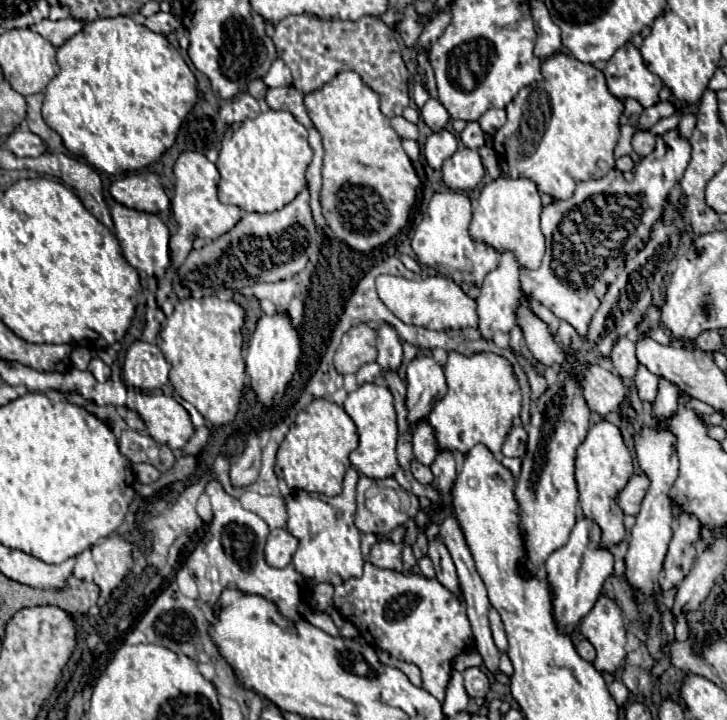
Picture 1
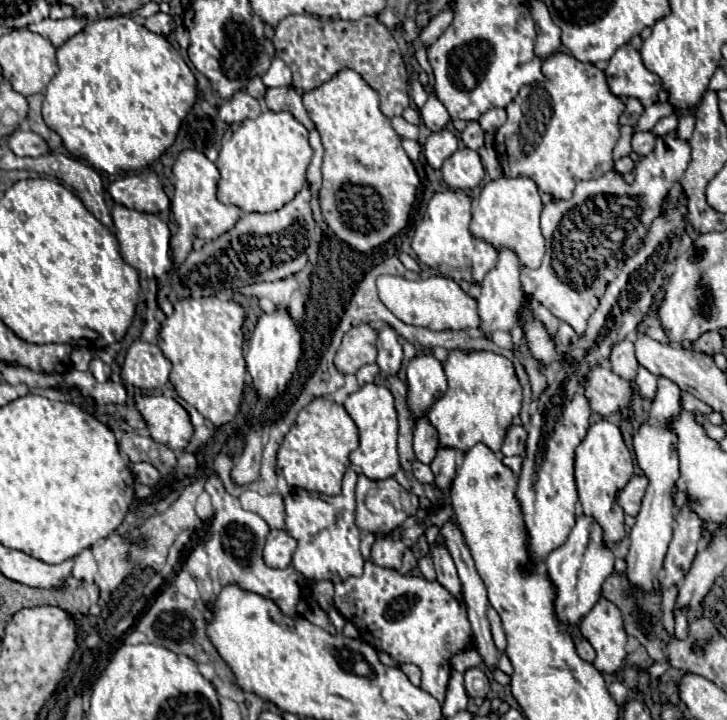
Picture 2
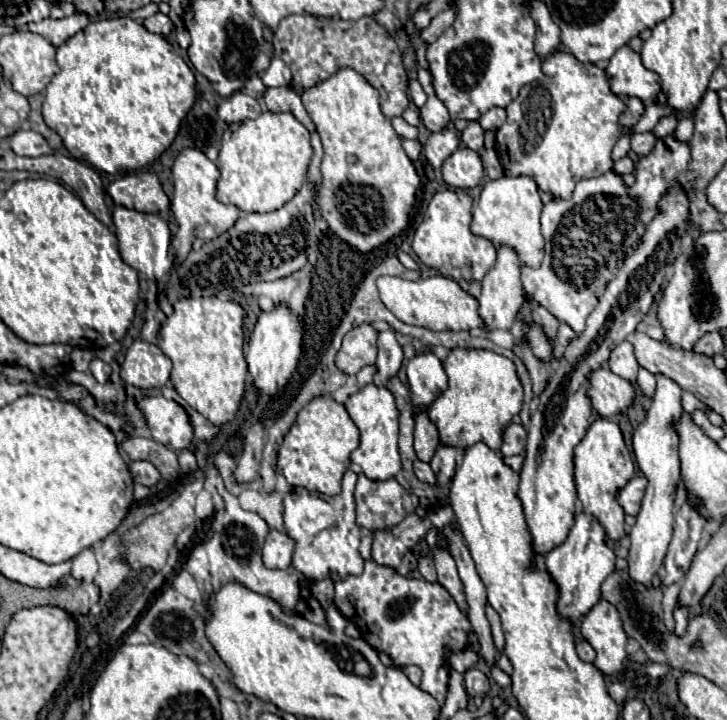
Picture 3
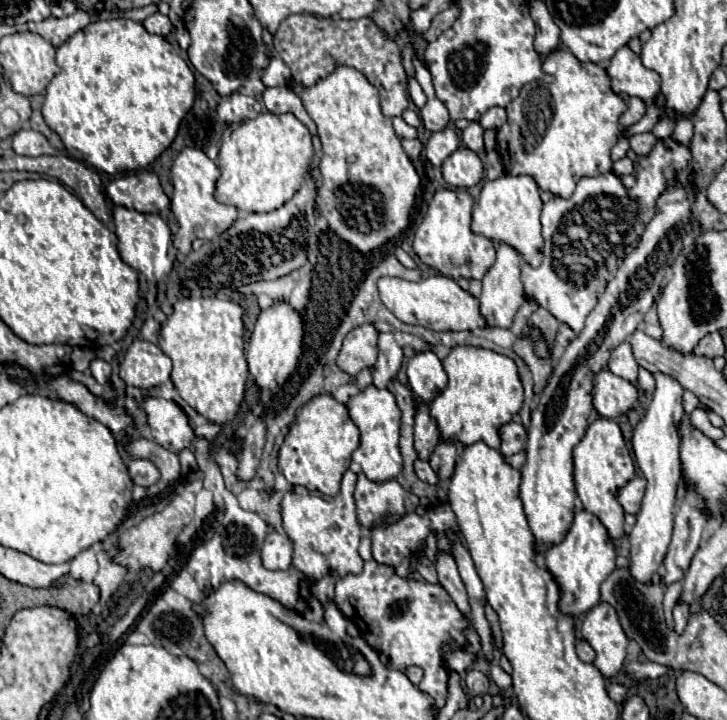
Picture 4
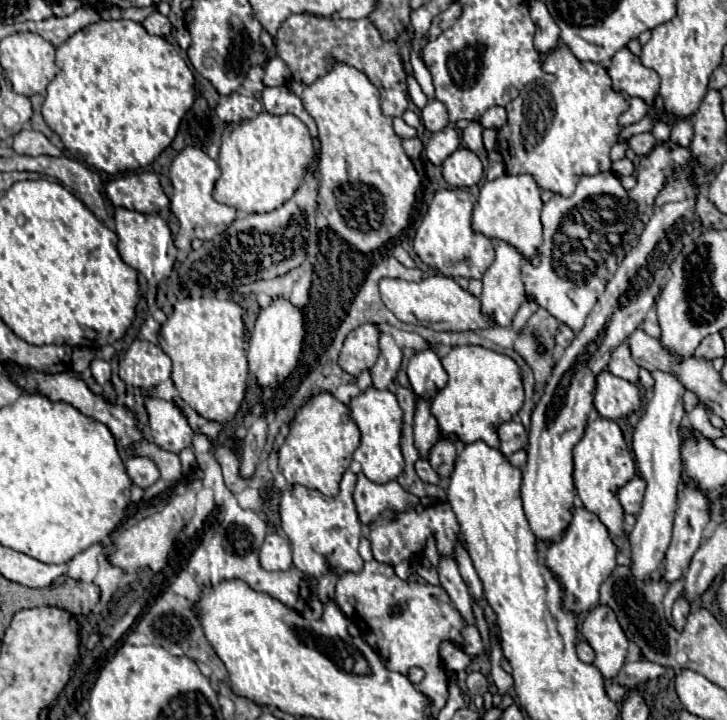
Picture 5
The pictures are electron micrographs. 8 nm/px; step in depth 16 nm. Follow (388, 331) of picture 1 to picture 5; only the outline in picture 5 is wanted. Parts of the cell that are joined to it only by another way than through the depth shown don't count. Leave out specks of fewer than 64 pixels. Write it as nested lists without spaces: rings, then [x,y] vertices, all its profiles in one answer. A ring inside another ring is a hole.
[[[380,334],[378,344],[380,344],[380,356],[372,368],[372,380],[374,380],[376,388],[384,390],[396,378],[396,372],[402,362],[402,350],[396,346],[392,334]]]

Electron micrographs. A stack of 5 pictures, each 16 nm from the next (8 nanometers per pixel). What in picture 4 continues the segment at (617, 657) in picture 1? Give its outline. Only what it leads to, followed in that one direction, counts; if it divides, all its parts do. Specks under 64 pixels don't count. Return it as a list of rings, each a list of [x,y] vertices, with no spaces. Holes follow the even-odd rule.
[[[598,602],[586,614],[580,632],[596,650],[596,660],[592,664],[608,678],[616,676],[624,666],[626,646],[628,646],[628,638],[620,628],[616,612],[612,612],[608,604]]]

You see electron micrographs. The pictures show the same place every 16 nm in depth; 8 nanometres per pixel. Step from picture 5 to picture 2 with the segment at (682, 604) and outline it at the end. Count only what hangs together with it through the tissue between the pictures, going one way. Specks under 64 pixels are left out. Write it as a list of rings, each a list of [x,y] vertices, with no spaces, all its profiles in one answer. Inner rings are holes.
[[[686,610],[676,612],[676,638],[684,638],[688,634],[688,620],[686,620]]]

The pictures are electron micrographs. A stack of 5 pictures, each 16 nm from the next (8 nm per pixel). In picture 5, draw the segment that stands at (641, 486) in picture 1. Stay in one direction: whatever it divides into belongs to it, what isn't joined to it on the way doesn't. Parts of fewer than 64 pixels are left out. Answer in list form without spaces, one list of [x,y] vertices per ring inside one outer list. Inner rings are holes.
[[[636,476],[624,488],[618,490],[618,500],[620,500],[620,504],[622,504],[626,514],[634,514],[636,516],[640,512],[642,498],[644,498],[644,488],[646,488],[644,480],[640,476]]]

